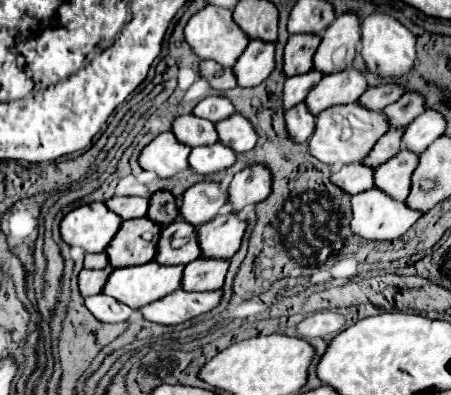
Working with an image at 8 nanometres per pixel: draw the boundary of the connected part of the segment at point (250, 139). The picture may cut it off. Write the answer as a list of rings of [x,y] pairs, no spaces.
[[[238,112],[228,116],[228,120],[220,120],[216,124],[216,130],[218,130],[220,142],[238,154],[252,150],[258,140],[258,134],[254,132],[254,126],[250,124],[250,120],[246,120]]]

